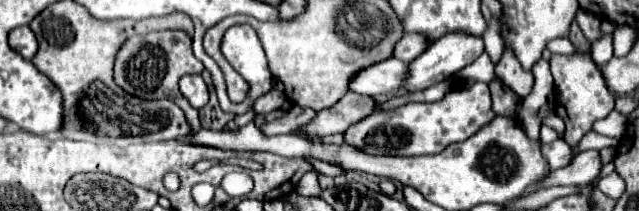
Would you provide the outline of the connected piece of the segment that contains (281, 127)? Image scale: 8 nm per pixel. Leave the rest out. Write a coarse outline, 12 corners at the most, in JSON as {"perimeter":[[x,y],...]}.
{"perimeter":[[294,105],[288,115],[264,123],[268,135],[292,133],[316,117],[316,111]]}

